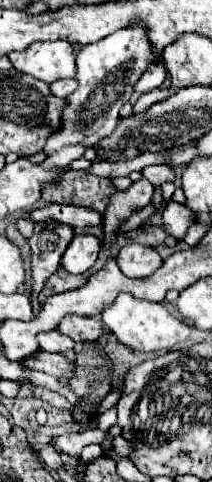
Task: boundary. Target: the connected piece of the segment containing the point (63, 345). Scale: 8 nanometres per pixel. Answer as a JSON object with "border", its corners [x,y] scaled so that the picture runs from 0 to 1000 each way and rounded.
{"border":[[[269,685],[184,693],[175,697],[175,710],[184,710],[184,722],[212,726],[212,730],[307,730],[307,726],[344,722],[344,705],[316,701],[316,697],[297,697]]]}

